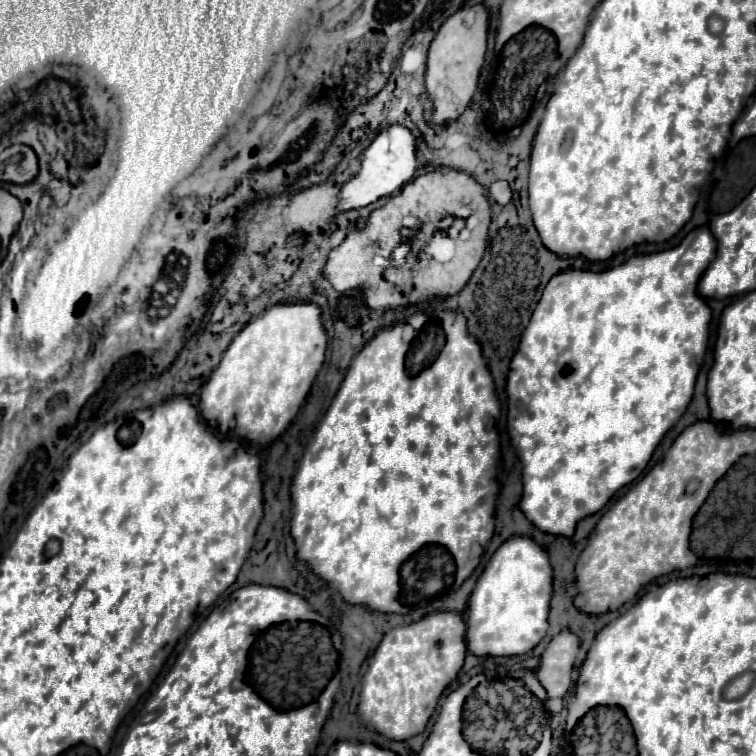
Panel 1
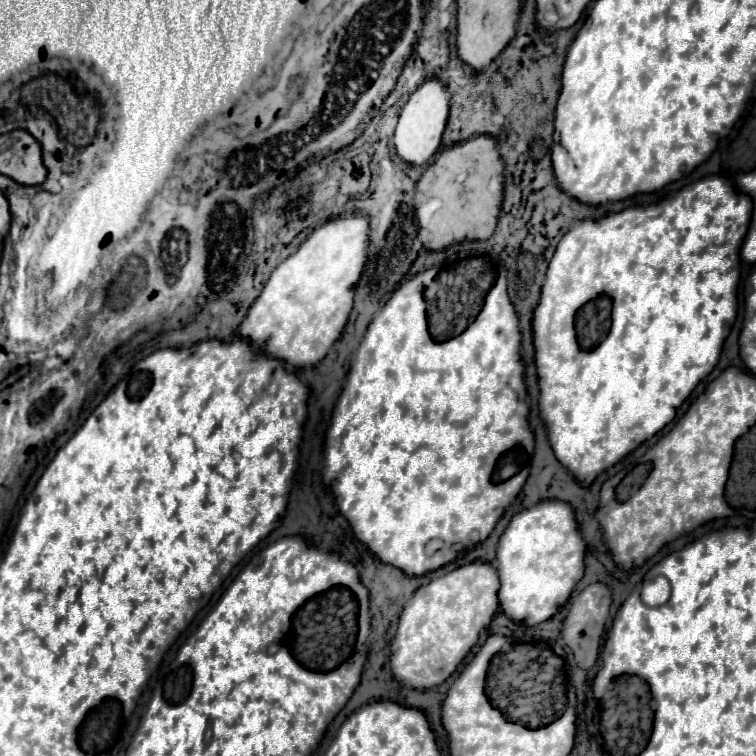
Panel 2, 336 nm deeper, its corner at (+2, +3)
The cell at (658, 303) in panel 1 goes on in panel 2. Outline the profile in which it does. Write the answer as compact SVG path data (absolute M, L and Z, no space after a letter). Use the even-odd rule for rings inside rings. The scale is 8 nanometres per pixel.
M706 176L706 178L700 178L700 180L684 186L672 198L664 198L646 208L630 206L630 208L624 208L622 212L608 214L600 220L582 220L558 242L556 252L554 252L552 262L546 272L540 304L536 306L534 320L532 320L534 344L536 344L536 368L538 368L538 384L540 384L540 416L548 426L548 440L550 440L550 446L552 446L558 462L564 468L568 468L576 476L576 480L580 480L584 486L588 486L600 472L614 466L626 454L636 450L644 440L648 440L658 430L662 430L668 422L672 422L678 406L682 406L682 402L690 396L690 392L696 388L696 384L702 378L706 378L712 372L712 368L718 364L722 344L730 332L730 326L736 320L736 286L738 286L738 278L740 278L740 246L746 236L750 216L752 216L752 198L748 194L738 192L734 188L734 184L724 176ZM600 294L606 294L612 298L612 316L610 316L608 336L604 336L594 348L584 350L576 338L574 316L576 316L578 308L582 308L590 298L596 298Z

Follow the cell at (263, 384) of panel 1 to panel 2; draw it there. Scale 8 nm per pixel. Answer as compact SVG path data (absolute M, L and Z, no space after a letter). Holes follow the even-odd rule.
M360 212L334 216L312 230L312 234L298 246L294 254L290 254L270 276L266 282L262 294L256 298L256 302L250 306L246 318L240 324L240 334L252 344L258 344L260 350L266 354L272 354L280 360L286 360L290 366L304 368L318 364L330 346L338 340L342 328L346 326L346 320L352 310L354 300L354 288L360 280L360 274L364 270L366 258L368 258L368 232L370 222L368 216Z

